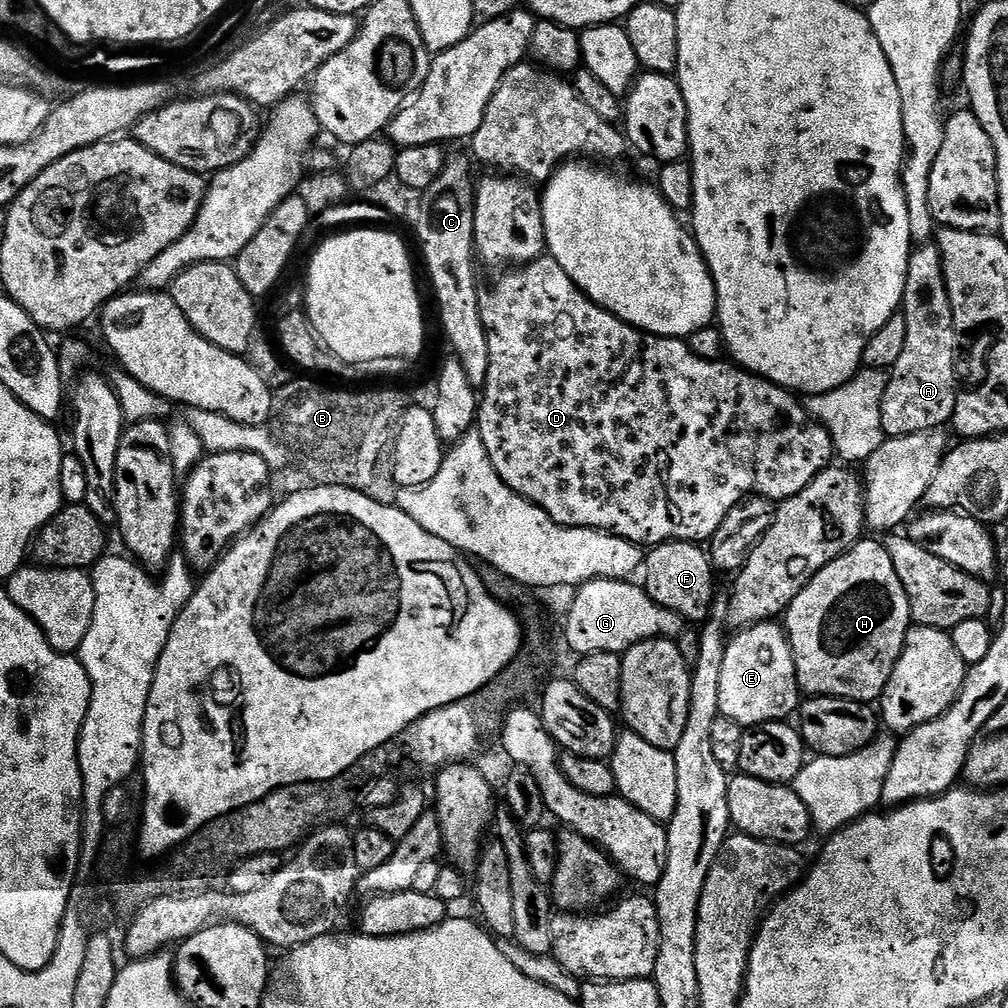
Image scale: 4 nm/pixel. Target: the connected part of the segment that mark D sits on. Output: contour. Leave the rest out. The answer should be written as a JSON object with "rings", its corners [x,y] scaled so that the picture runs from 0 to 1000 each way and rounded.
{"rings":[[[541,252],[535,258],[528,259],[527,262],[517,265],[515,268],[504,268],[500,275],[493,280],[489,286],[480,286],[476,291],[476,311],[478,312],[478,323],[482,327],[482,335],[486,343],[486,363],[482,367],[482,379],[478,386],[478,396],[474,401],[472,411],[471,428],[475,429],[478,435],[478,442],[482,442],[482,450],[486,450],[486,458],[490,462],[490,466],[498,474],[498,478],[502,478],[502,482],[506,482],[506,486],[510,486],[515,492],[520,492],[527,500],[540,504],[542,510],[546,510],[546,514],[550,514],[550,518],[554,518],[560,524],[590,524],[593,528],[605,528],[609,532],[616,532],[625,538],[636,542],[650,542],[659,540],[662,536],[686,536],[688,538],[705,537],[706,531],[712,526],[712,522],[716,522],[716,518],[720,514],[720,510],[724,510],[724,506],[728,506],[730,500],[735,500],[737,496],[749,490],[758,492],[761,496],[767,498],[777,498],[788,494],[788,490],[792,490],[796,486],[800,486],[800,482],[804,482],[804,478],[808,478],[808,474],[822,463],[827,456],[827,445],[825,436],[822,435],[821,429],[806,416],[802,410],[801,404],[797,400],[794,401],[789,392],[782,386],[772,383],[763,377],[757,377],[751,373],[749,369],[742,369],[729,359],[717,357],[697,357],[692,355],[692,351],[688,351],[685,347],[682,336],[672,335],[670,333],[650,333],[644,329],[637,329],[627,325],[621,319],[617,319],[609,312],[605,312],[600,306],[595,306],[585,295],[581,293],[565,276],[565,272],[562,272],[562,268],[558,268],[558,264],[554,264],[554,260],[547,254]]]}

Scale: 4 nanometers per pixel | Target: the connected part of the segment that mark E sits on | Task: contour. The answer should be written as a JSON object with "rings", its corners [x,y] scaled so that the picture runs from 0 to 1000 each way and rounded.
{"rings":[[[770,617],[744,619],[733,624],[723,634],[720,654],[716,657],[716,674],[712,680],[712,700],[714,708],[720,712],[728,712],[728,716],[745,720],[759,718],[769,714],[781,715],[782,709],[789,707],[796,697],[794,679],[790,676],[788,649],[782,636],[782,629]]]}

